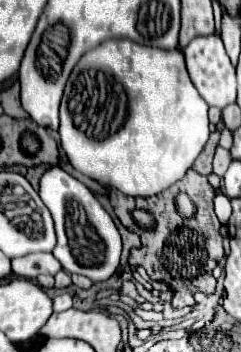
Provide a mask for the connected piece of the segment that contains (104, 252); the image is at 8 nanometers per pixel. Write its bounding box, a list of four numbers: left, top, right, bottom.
[39,169,121,283]

